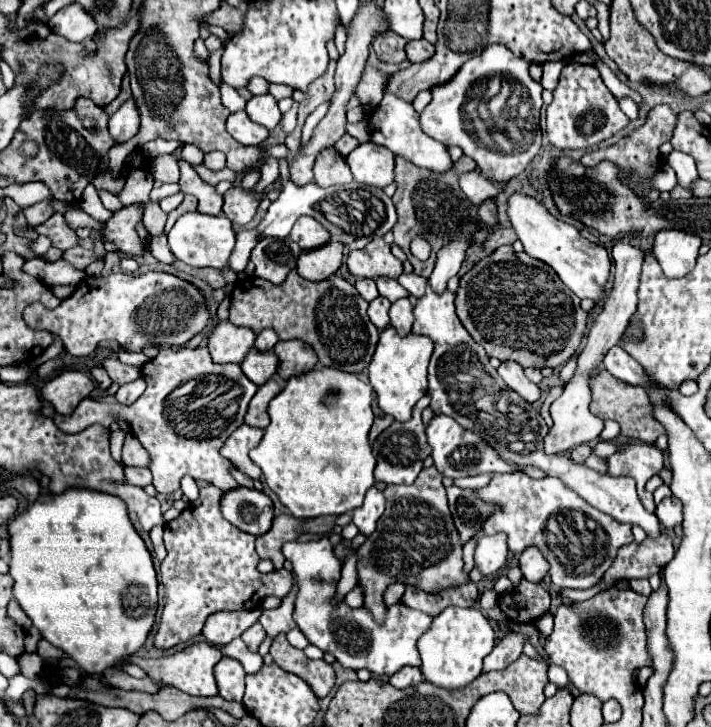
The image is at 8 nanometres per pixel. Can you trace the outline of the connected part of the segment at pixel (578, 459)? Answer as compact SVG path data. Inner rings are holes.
M582 444L582 446L576 446L570 450L570 458L576 462L576 464L584 464L584 460L590 456L592 448L588 444Z

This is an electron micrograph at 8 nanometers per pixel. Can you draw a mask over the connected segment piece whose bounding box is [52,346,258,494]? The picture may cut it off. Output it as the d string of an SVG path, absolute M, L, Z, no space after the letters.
M162 346L158 356L154 360L148 360L142 366L142 378L146 380L146 390L144 394L130 406L124 404L106 404L106 402L96 402L92 398L84 398L78 408L74 410L74 414L70 416L62 416L62 414L54 414L52 420L54 424L66 432L66 434L76 434L86 430L92 424L102 424L106 428L110 428L110 424L116 422L116 418L122 418L130 424L134 436L142 442L142 446L146 448L146 452L150 454L150 472L154 476L154 488L160 494L172 494L180 488L180 480L184 476L192 476L194 480L204 480L210 482L214 486L218 486L220 490L234 490L240 484L230 476L230 462L226 462L226 458L220 456L220 448L226 442L226 438L240 426L244 424L244 414L248 408L248 402L252 400L252 396L256 394L256 386L246 380L246 376L242 374L238 364L214 364L210 358L210 352L206 346L198 346L198 348L168 348Z

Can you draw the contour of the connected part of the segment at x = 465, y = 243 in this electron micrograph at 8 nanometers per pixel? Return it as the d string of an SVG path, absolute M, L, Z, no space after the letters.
M454 238L450 244L446 244L438 250L436 268L430 276L430 284L434 286L434 290L438 290L438 292L446 290L446 282L458 274L462 260L466 256L466 250L470 246L470 240L472 238Z

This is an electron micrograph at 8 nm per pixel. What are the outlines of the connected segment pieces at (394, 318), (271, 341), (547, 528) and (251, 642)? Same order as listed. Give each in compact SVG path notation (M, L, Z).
M402 298L392 304L390 308L390 326L398 332L398 336L406 336L412 330L414 314L412 314L412 304L408 298Z
M268 328L268 330L262 330L262 332L256 336L256 344L254 344L254 346L256 346L258 350L266 352L266 350L272 350L276 342L278 342L278 334Z
M524 472L494 474L492 482L486 488L480 488L478 494L482 494L486 502L504 506L504 510L484 522L484 532L504 532L512 552L538 546L550 562L550 578L558 588L592 588L612 566L618 548L634 540L630 524L622 524L596 510L558 478L546 476L534 480Z
M256 622L256 624L252 624L244 634L242 634L242 640L248 644L248 648L250 650L258 650L258 646L260 646L260 642L264 640L264 636L266 636L266 632L264 632L264 628L262 628L262 624L260 622Z

